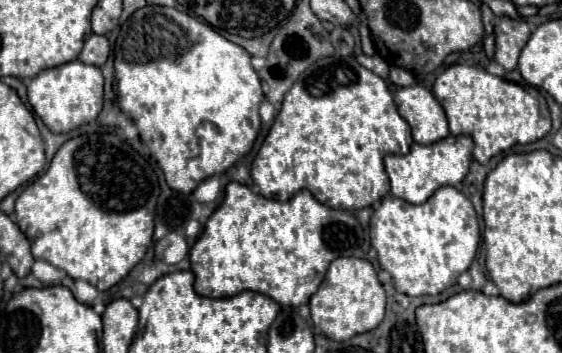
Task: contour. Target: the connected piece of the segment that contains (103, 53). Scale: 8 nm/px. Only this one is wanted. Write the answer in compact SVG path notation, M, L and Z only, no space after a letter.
M91 34L81 50L79 60L83 60L85 64L95 64L95 66L103 66L105 60L109 56L109 40L105 36L99 34Z

